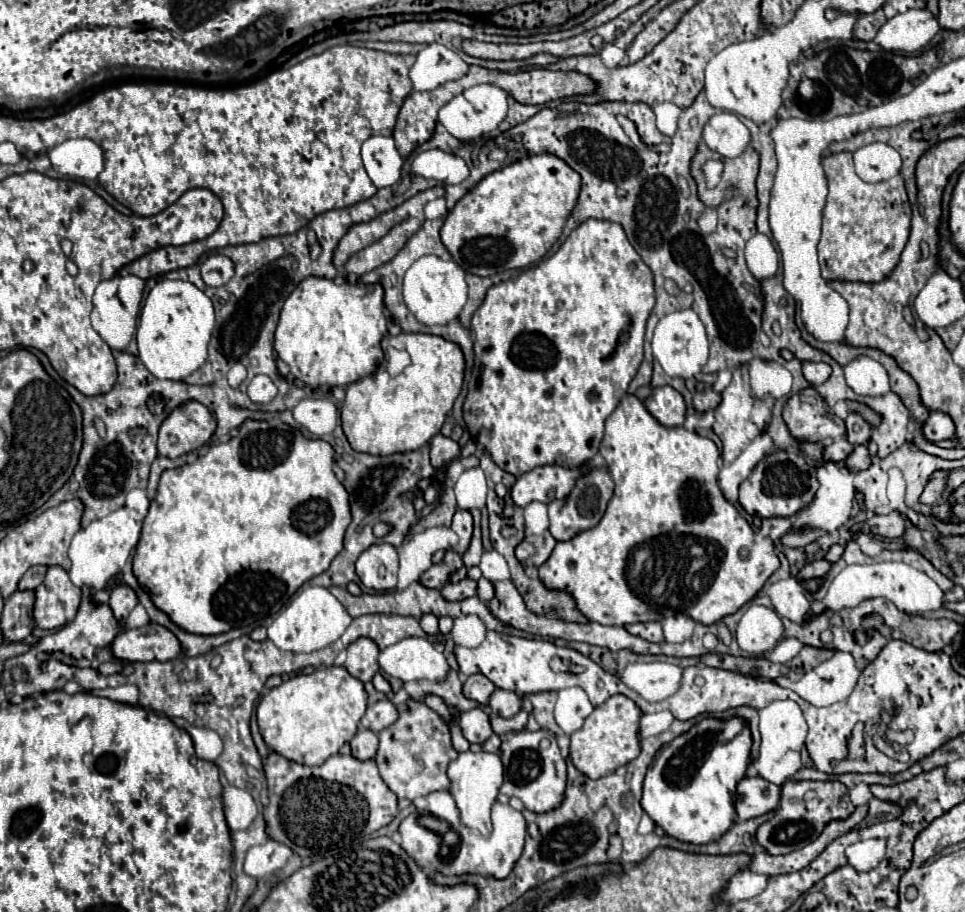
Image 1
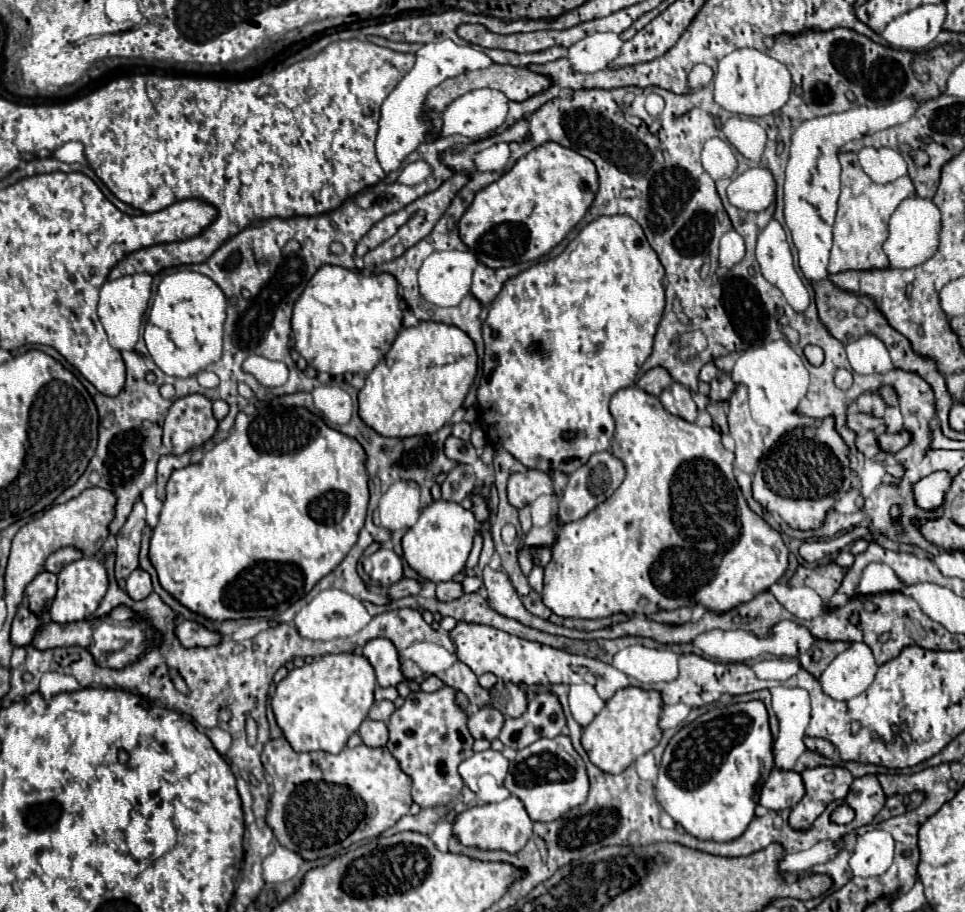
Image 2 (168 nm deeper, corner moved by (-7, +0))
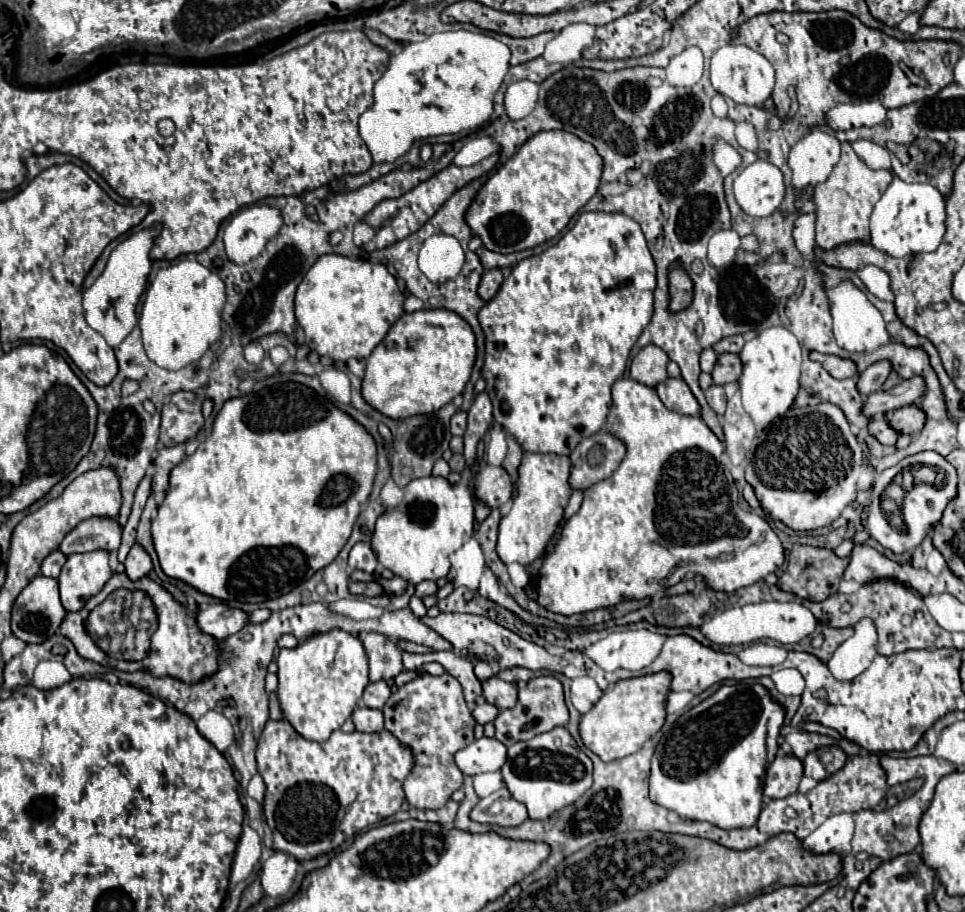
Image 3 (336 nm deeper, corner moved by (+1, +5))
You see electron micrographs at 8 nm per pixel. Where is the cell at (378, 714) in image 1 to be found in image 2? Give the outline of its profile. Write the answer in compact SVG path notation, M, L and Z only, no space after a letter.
M382 700L382 702L374 702L374 706L370 708L368 718L370 720L380 720L380 722L388 722L390 714L394 712L394 704L390 700Z

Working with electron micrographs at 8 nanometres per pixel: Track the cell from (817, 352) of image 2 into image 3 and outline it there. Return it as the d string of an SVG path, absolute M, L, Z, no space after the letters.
M811 351L809 357L813 361L818 361L824 365L824 369L834 377L834 379L846 379L854 377L858 373L856 363L852 359L842 359L838 355L825 355L817 351Z

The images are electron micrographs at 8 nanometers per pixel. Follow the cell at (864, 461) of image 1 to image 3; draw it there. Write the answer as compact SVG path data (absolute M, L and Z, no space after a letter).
M906 405L906 407L900 407L896 409L892 415L890 415L890 423L894 429L898 429L902 435L910 433L910 435L916 435L922 425L926 421L926 415L922 413L920 407L916 405Z

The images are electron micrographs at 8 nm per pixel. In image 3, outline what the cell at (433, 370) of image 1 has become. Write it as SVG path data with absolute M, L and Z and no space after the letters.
M448 309L404 313L366 359L362 395L374 409L392 419L434 413L464 391L474 361L476 337L458 313Z

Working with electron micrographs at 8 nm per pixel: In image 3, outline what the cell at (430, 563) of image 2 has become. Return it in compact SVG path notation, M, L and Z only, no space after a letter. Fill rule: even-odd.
M428 475L410 481L406 487L404 501L376 519L370 547L374 549L378 563L390 569L396 577L414 585L426 579L438 581L450 571L450 555L458 551L474 533L474 499L468 479L462 477L458 483L450 483L444 477ZM412 505L426 507L426 517L420 517L418 521L412 519L408 511Z

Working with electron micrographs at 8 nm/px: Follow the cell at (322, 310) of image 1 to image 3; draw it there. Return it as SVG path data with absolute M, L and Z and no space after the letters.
M338 253L322 255L306 273L296 291L296 319L306 333L306 343L318 355L332 357L334 363L346 363L348 359L366 359L372 349L386 337L388 329L404 313L404 293L398 287L394 275L382 263L372 263L362 257L346 257Z

